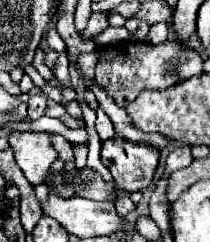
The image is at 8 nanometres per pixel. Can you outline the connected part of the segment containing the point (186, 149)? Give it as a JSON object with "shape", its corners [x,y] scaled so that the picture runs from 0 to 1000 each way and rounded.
{"shape":[[[838,603],[810,636],[800,636],[800,661],[790,661],[790,719],[819,719],[857,694],[886,694],[905,686],[914,669],[914,628],[905,628],[905,603]]]}

